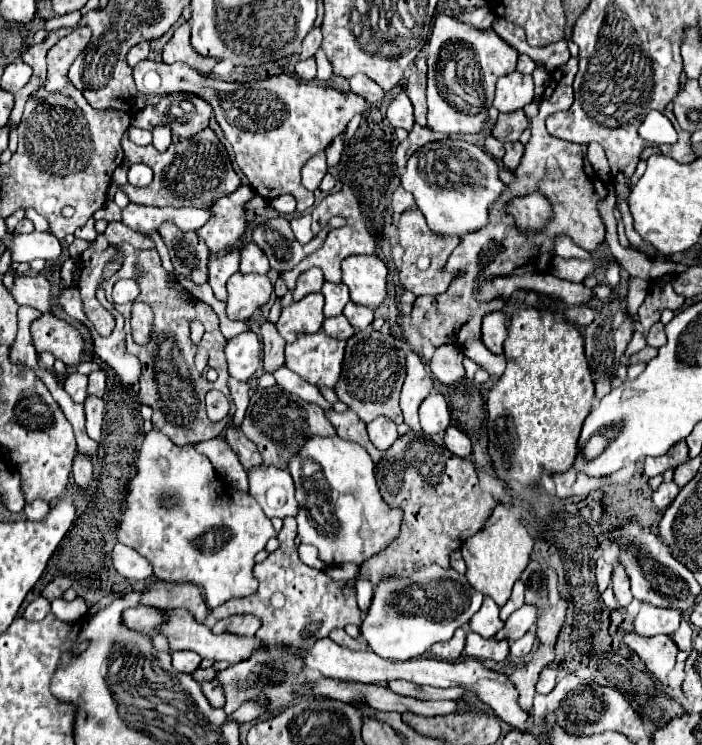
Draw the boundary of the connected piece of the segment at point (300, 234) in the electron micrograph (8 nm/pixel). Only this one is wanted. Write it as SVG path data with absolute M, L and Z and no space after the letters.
M302 214L292 218L292 230L296 234L296 238L300 242L310 242L312 240L312 232L310 232L310 214Z

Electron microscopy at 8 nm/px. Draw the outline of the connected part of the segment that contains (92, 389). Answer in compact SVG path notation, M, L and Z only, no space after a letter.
M98 370L98 372L92 372L88 376L88 380L90 380L88 382L88 394L102 398L104 390L106 390L106 374L102 370Z

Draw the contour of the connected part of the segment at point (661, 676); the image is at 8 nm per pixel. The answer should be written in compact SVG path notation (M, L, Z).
M628 632L624 636L624 642L640 656L648 672L654 674L662 686L668 686L668 674L674 670L676 654L678 654L676 642L670 636L644 638L636 632Z

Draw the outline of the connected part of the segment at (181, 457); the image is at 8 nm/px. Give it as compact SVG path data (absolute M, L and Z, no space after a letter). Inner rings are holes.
M158 430L146 434L136 466L138 474L128 484L128 508L118 540L146 556L156 578L202 586L208 608L252 596L258 590L252 576L254 556L276 536L270 518L252 496L224 482L192 444L176 446Z

